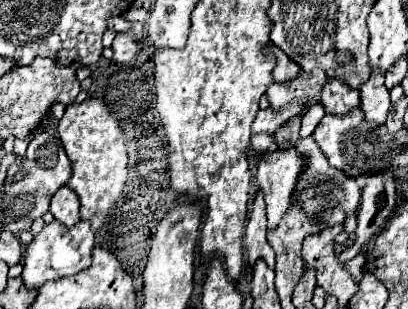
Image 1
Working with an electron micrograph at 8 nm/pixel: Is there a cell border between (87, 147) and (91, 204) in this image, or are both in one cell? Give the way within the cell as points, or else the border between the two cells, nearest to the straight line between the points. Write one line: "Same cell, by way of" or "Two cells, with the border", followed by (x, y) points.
Same cell, by way of (88, 163), (92, 203)

